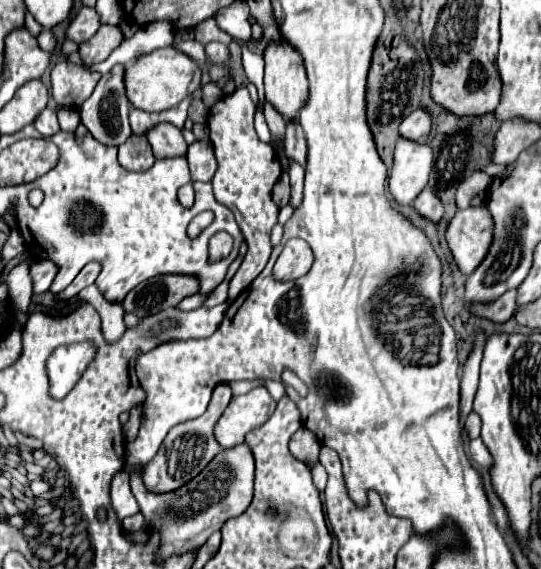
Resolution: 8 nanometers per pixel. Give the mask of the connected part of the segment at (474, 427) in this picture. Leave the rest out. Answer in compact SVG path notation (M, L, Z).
M470 412L466 418L466 430L468 430L468 436L471 440L480 437L481 426L480 416L476 412Z

